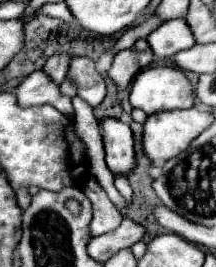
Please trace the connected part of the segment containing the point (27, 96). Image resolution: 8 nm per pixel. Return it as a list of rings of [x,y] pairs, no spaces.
[[[33,71],[31,75],[27,75],[17,87],[17,101],[23,107],[31,107],[31,105],[53,105],[55,109],[59,109],[63,115],[73,117],[73,105],[71,99],[67,95],[61,93],[59,85],[51,83],[51,79],[47,79],[47,75],[43,71]]]

